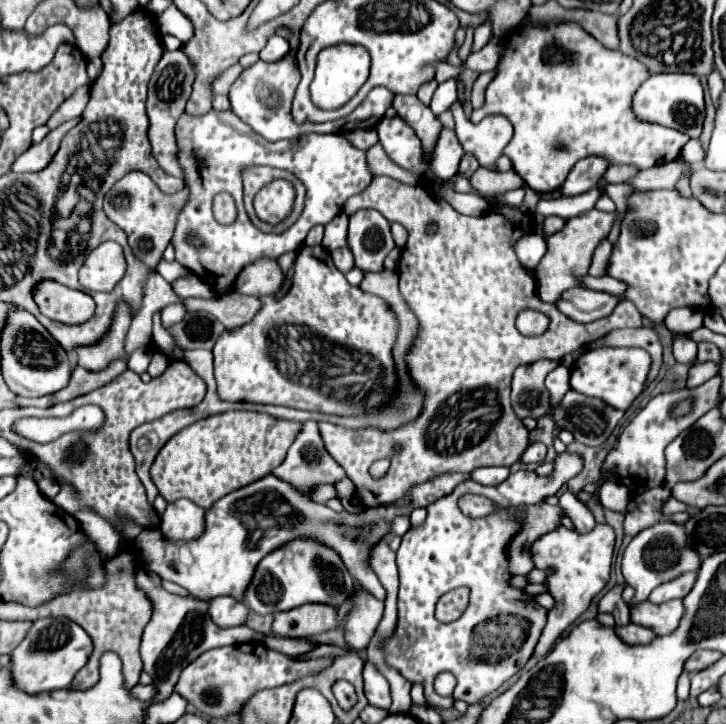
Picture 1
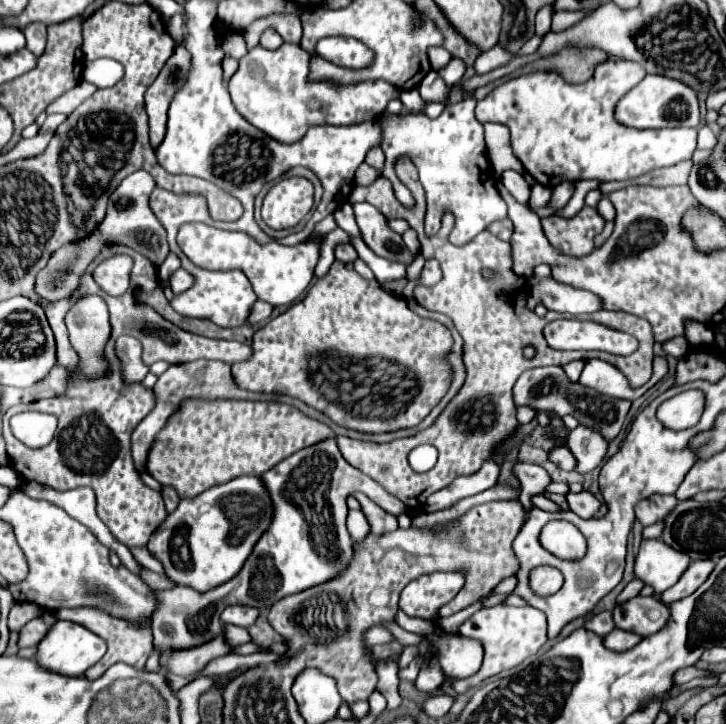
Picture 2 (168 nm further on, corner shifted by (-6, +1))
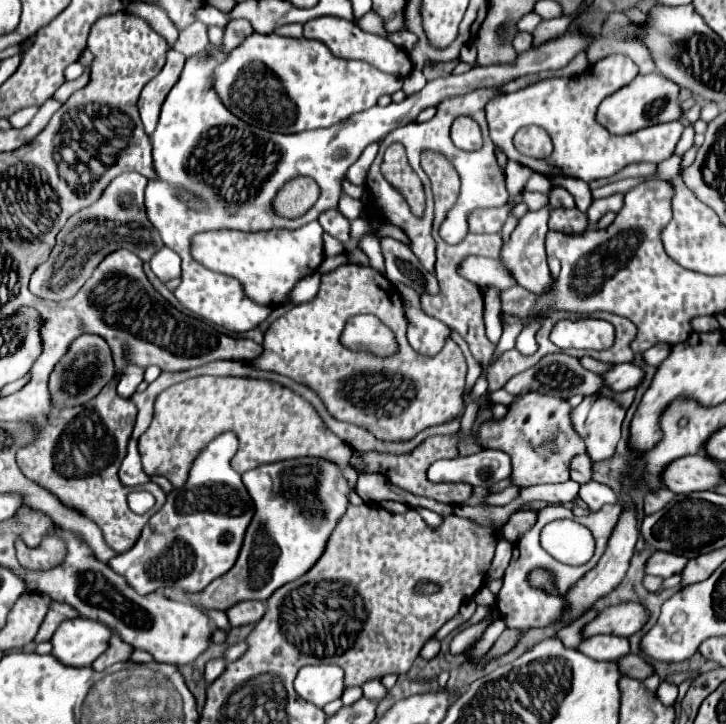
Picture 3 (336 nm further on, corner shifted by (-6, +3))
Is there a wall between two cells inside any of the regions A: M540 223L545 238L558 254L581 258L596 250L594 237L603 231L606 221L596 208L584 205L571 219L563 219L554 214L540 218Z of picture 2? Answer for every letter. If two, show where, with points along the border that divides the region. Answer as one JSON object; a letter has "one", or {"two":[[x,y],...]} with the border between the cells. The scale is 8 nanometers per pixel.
{"A":"one"}

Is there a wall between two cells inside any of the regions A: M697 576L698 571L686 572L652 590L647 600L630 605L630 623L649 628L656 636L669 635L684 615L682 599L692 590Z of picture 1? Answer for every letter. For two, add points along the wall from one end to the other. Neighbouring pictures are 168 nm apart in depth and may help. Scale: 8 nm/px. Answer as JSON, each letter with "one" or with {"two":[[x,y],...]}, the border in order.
{"A":{"two":[[647,599],[654,603],[674,598],[681,600]]}}

